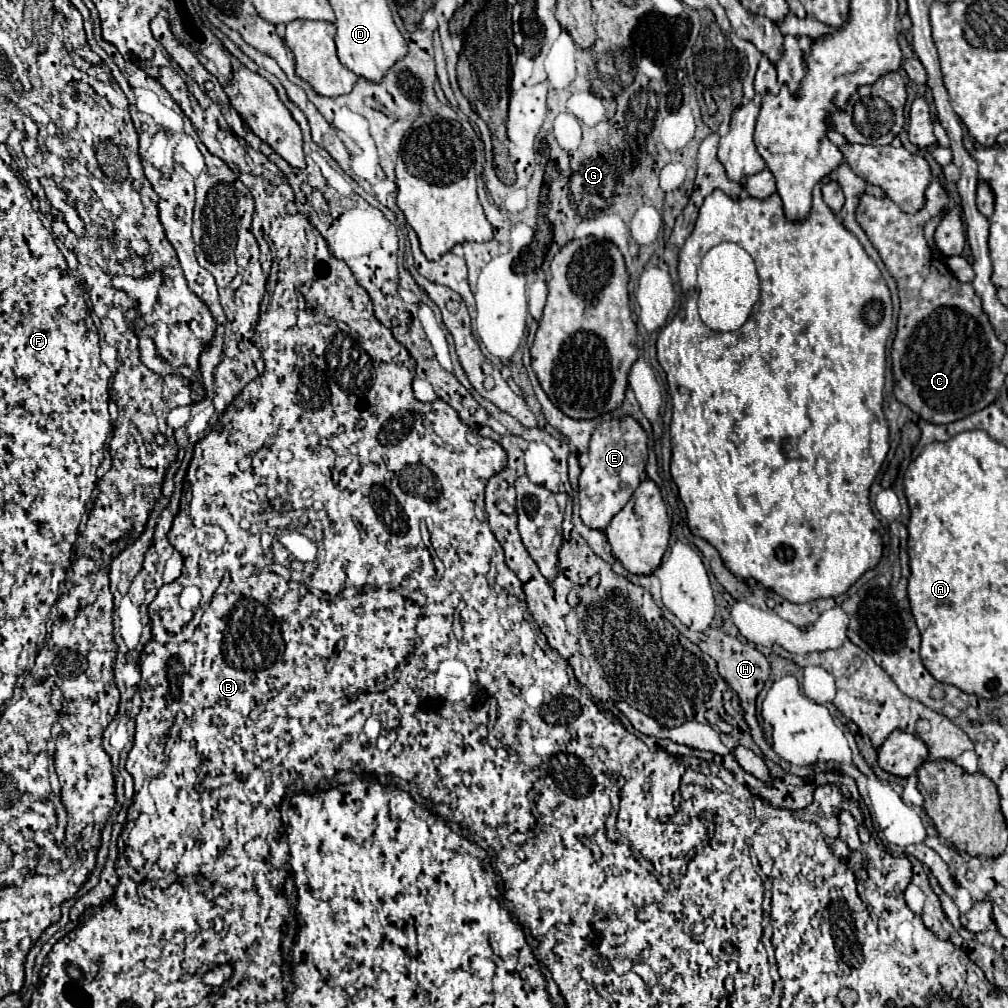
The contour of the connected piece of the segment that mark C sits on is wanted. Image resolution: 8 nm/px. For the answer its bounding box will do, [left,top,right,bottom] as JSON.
[856,182,1006,424]

